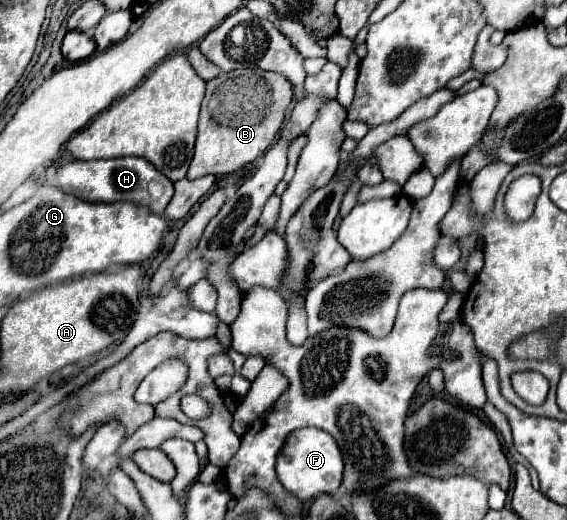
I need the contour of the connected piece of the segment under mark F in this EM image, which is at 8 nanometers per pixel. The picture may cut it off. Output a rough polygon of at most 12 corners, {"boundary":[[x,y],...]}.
{"boundary":[[313,426],[291,432],[281,484],[303,502],[335,494],[343,456]]}

